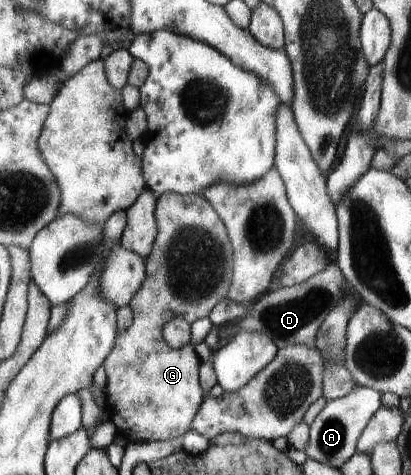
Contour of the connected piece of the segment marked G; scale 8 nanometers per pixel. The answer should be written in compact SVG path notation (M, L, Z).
M166 192L157 196L155 216L157 238L149 258L145 260L146 271L141 288L129 304L133 311L133 320L129 326L120 327L121 332L118 332L114 348L102 364L107 375L104 388L106 415L109 422L115 424L117 434L129 443L166 440L176 442L190 429L194 416L205 402L203 386L199 386L199 358L191 343L178 349L169 347L162 337L162 329L171 317L181 316L189 324L199 318L207 318L217 304L226 298L232 286L234 250L225 222L206 197Z

